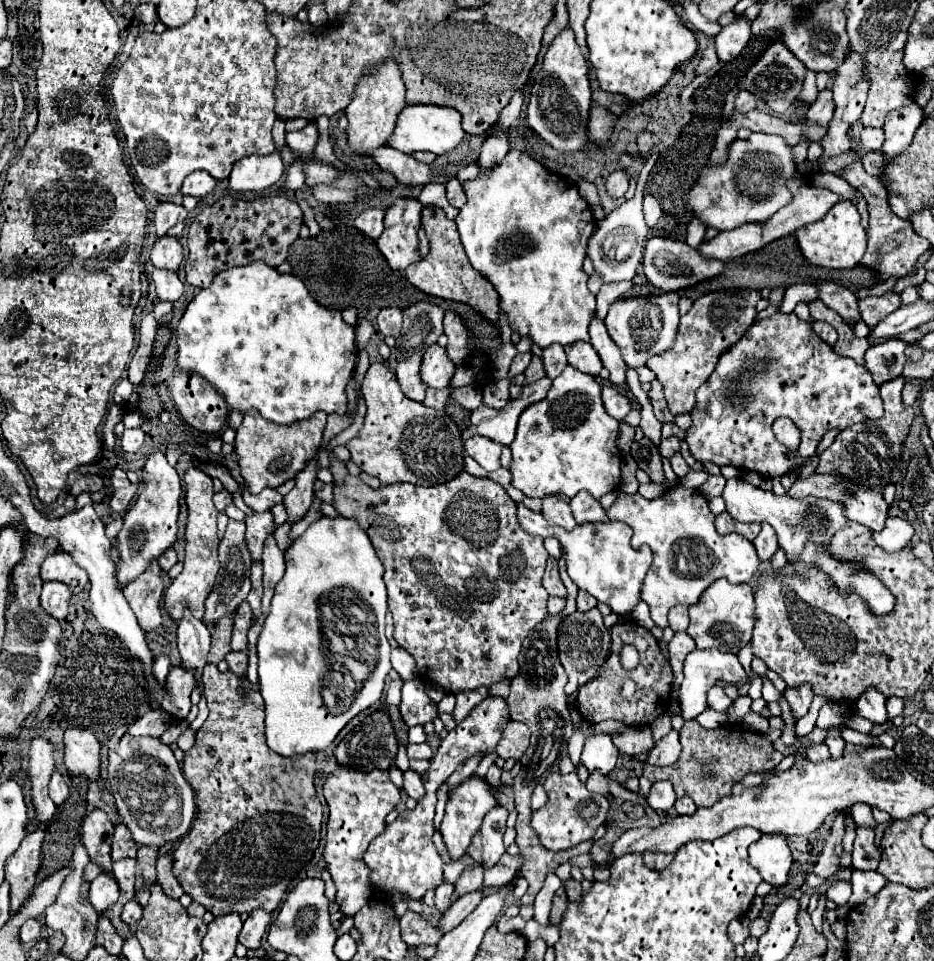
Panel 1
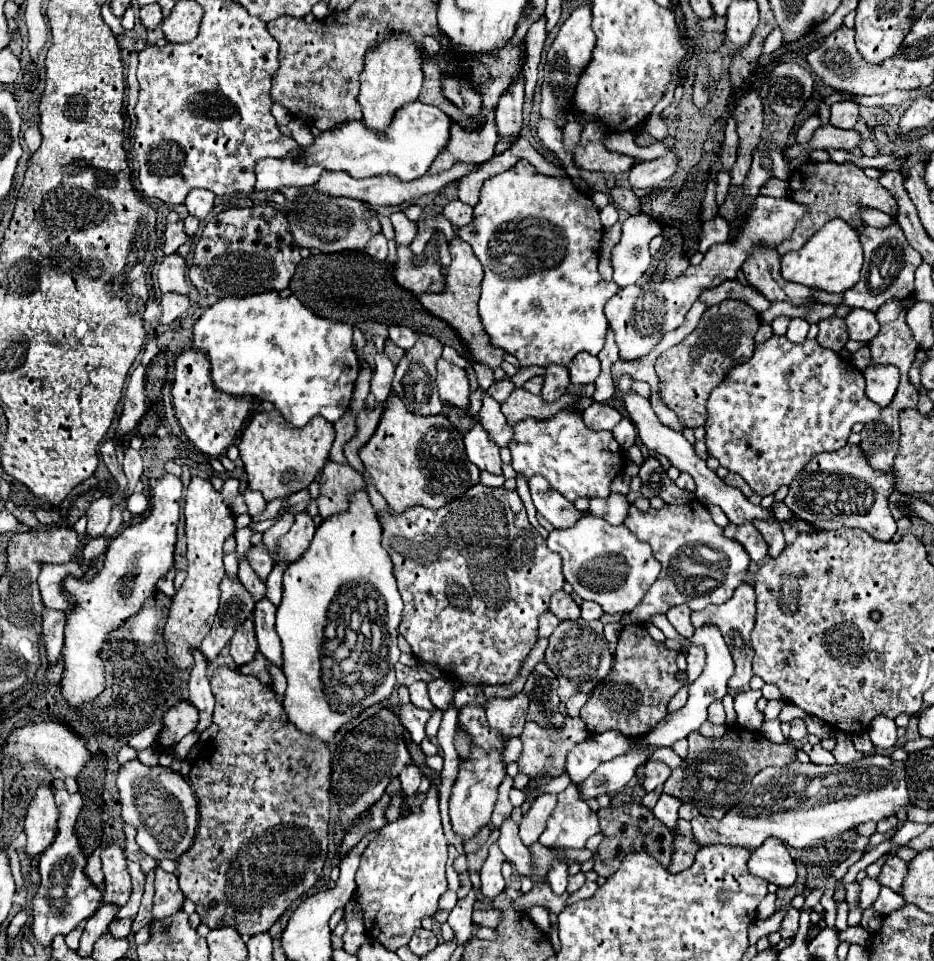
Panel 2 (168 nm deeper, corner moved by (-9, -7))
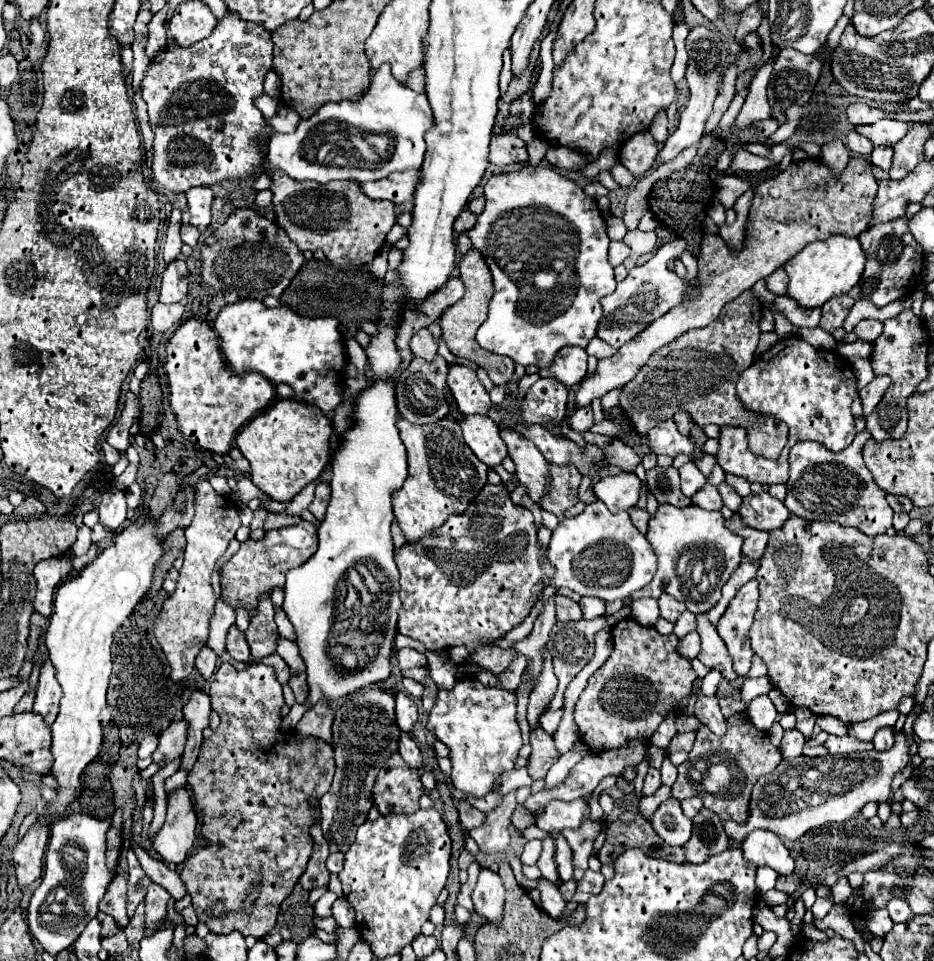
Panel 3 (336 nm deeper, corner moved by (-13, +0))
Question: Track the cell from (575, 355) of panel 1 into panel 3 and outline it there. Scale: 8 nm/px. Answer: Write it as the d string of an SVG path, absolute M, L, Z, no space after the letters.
M580 347L562 349L548 369L540 369L540 377L554 377L566 387L578 383L586 375L586 351Z

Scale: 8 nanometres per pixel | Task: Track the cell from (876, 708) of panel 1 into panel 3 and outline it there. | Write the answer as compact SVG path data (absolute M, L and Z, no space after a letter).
M882 727L882 729L878 729L872 743L874 743L874 749L888 751L894 745L894 727Z

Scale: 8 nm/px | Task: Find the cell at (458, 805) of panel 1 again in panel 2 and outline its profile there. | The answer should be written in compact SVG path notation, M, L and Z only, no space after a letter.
M466 704L458 710L458 730L470 736L472 750L466 760L460 760L458 776L452 784L448 806L450 806L450 822L454 834L460 840L470 840L480 826L486 826L490 822L494 802L498 796L498 786L506 776L506 762L502 756L506 740L498 730L494 730L488 724L484 706L476 706L476 704Z

